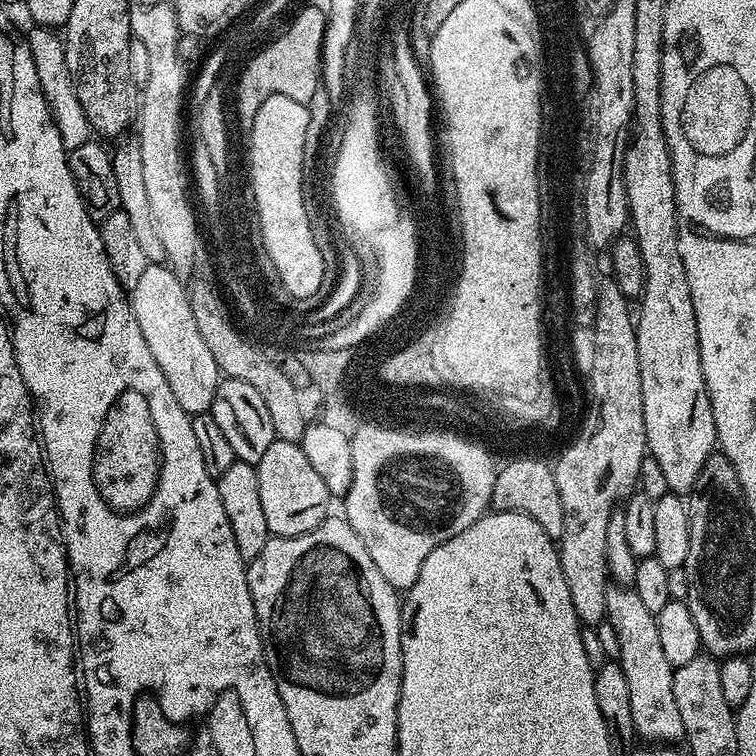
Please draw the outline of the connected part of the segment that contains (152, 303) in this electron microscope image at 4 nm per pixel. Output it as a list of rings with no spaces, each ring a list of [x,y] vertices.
[[[149,264],[146,270],[142,270],[142,278],[138,278],[138,286],[130,289],[130,303],[138,330],[142,330],[142,338],[146,338],[146,346],[150,346],[154,362],[158,362],[158,370],[166,374],[166,382],[170,382],[178,406],[189,414],[195,414],[211,409],[222,373],[202,334],[198,334],[188,301],[189,289],[186,284],[184,288],[184,284],[185,281],[171,268],[164,264]]]

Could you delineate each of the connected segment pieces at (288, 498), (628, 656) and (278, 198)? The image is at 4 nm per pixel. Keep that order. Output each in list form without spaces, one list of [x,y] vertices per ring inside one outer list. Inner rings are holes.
[[[276,439],[255,465],[258,474],[258,495],[262,498],[266,526],[272,536],[301,536],[329,519],[330,497],[326,482],[322,482],[318,470],[310,466],[310,458],[306,458],[299,444]]]
[[[612,582],[606,590],[606,623],[614,626],[618,634],[618,662],[622,666],[622,674],[626,674],[637,737],[644,742],[683,741],[682,718],[678,715],[678,705],[674,703],[674,669],[670,662],[666,662],[662,641],[658,639],[656,613],[646,610],[642,598],[638,598],[631,586]]]
[[[274,94],[259,107],[260,116],[250,129],[252,137],[248,140],[247,175],[257,182],[267,243],[271,246],[272,259],[296,295],[316,293],[319,283],[319,257],[309,236],[314,220],[308,217],[308,204],[304,201],[303,152],[312,128],[312,116],[308,111],[309,105],[294,102],[294,98],[286,98],[285,94]]]

